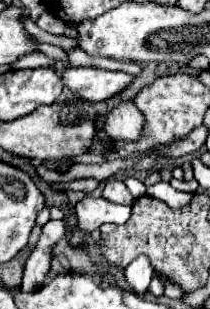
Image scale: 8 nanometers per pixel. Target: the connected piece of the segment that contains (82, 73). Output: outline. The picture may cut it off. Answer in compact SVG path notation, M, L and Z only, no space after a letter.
M69 67L63 71L63 83L87 101L107 101L125 91L133 79L129 73L97 67Z

